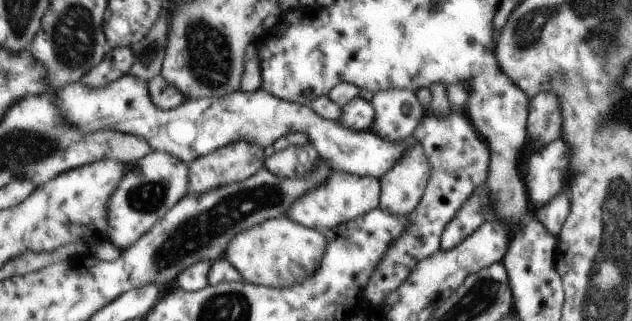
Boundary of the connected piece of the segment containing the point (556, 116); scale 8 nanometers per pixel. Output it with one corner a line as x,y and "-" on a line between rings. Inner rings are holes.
544,92
532,98
532,118
528,118
528,138
534,146
544,146
562,134
562,106
556,94

